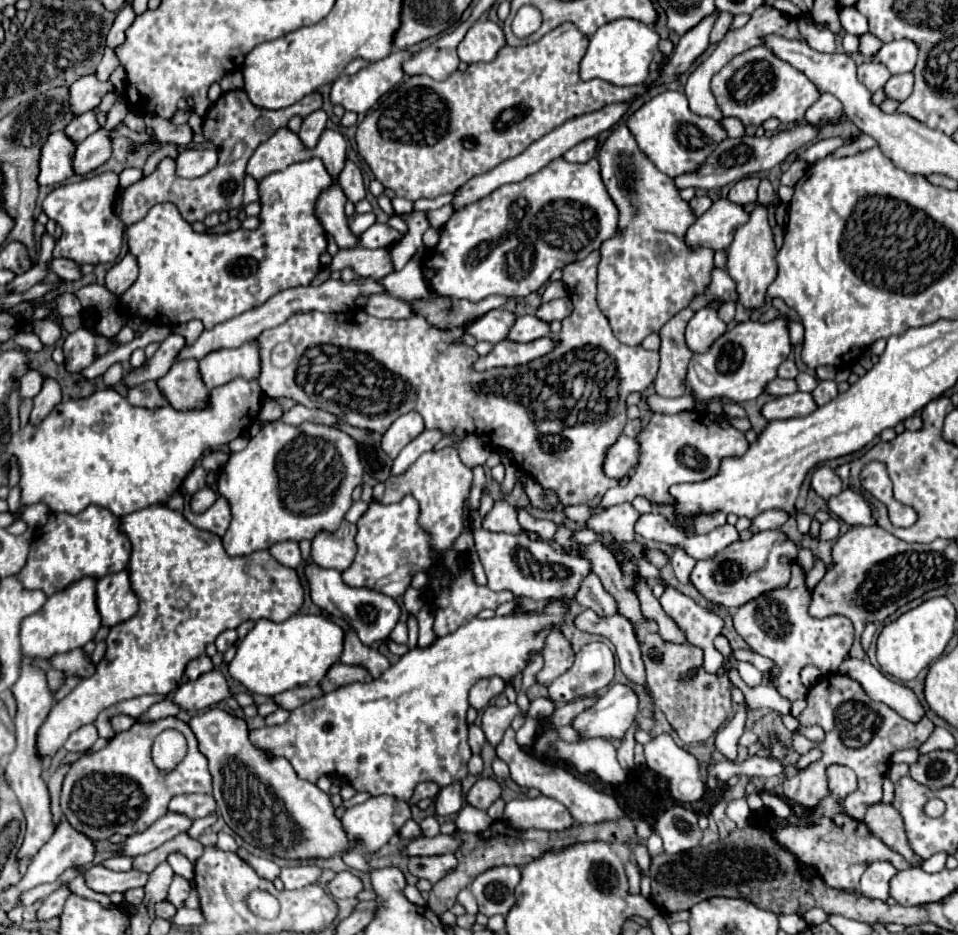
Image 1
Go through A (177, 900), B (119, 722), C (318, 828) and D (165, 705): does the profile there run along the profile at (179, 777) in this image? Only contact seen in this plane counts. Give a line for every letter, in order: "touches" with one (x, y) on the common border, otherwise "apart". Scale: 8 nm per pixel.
A: apart
B: touches (127, 729)
C: touches (204, 755)
D: touches (155, 719)

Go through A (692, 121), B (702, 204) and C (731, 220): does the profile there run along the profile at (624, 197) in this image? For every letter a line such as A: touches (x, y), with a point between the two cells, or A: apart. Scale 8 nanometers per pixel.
A: touches (645, 153)
B: touches (691, 210)
C: touches (689, 246)

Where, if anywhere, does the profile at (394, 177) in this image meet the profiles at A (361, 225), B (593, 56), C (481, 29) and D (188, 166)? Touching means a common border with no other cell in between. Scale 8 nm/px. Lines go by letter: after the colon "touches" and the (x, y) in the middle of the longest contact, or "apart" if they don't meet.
A: apart
B: touches (600, 79)
C: touches (490, 60)
D: apart

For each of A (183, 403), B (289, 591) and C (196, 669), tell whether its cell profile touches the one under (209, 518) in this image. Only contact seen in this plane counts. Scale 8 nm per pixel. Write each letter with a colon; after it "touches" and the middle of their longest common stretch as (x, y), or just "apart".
A: apart
B: touches (199, 528)
C: apart

